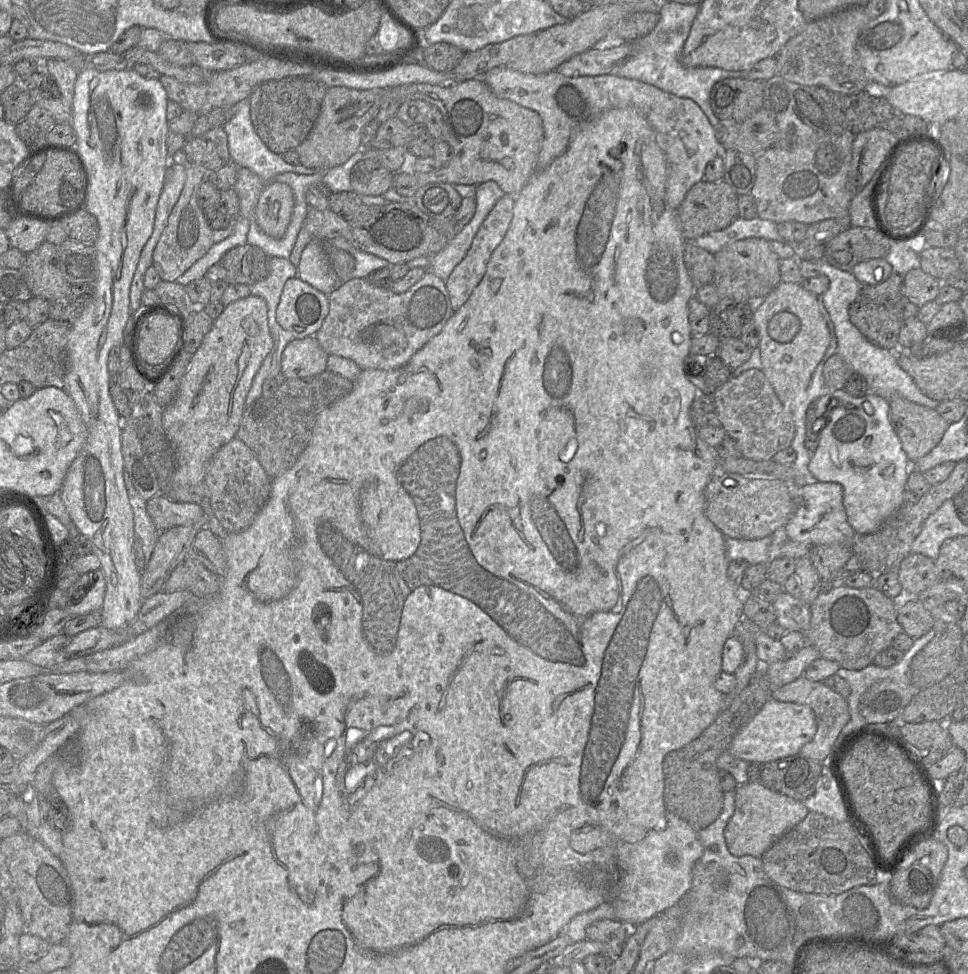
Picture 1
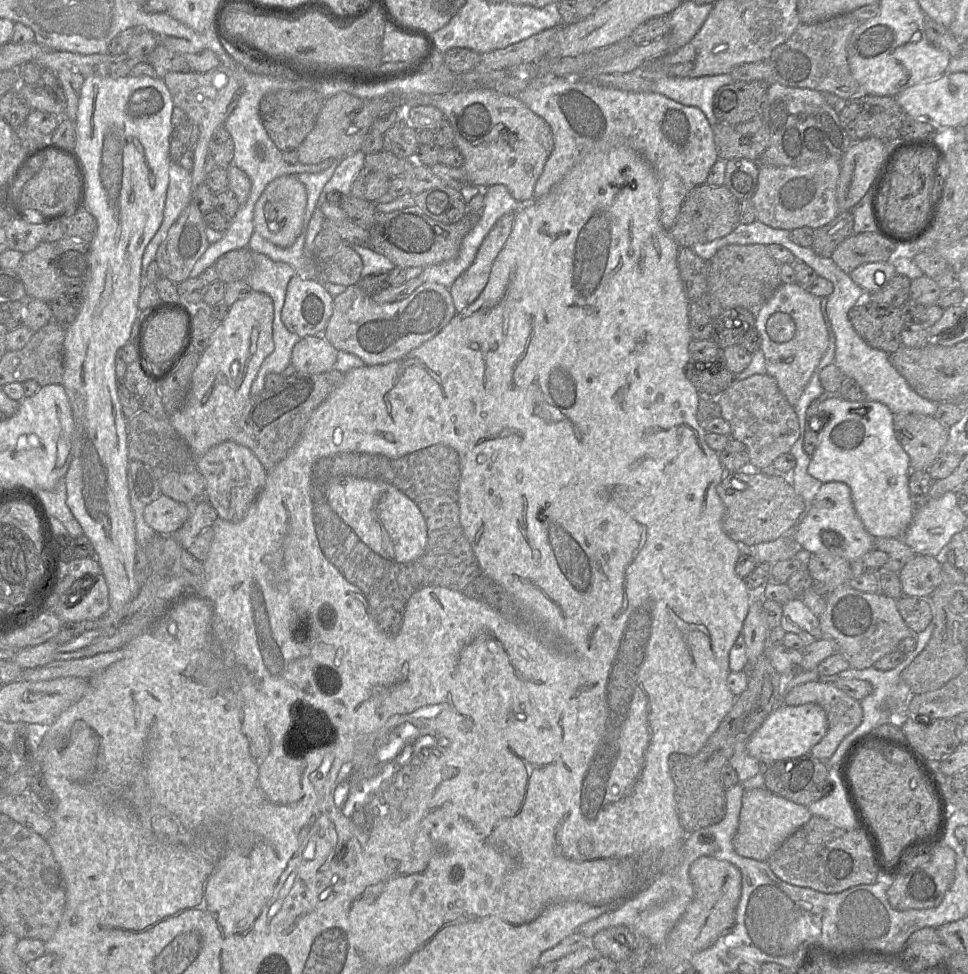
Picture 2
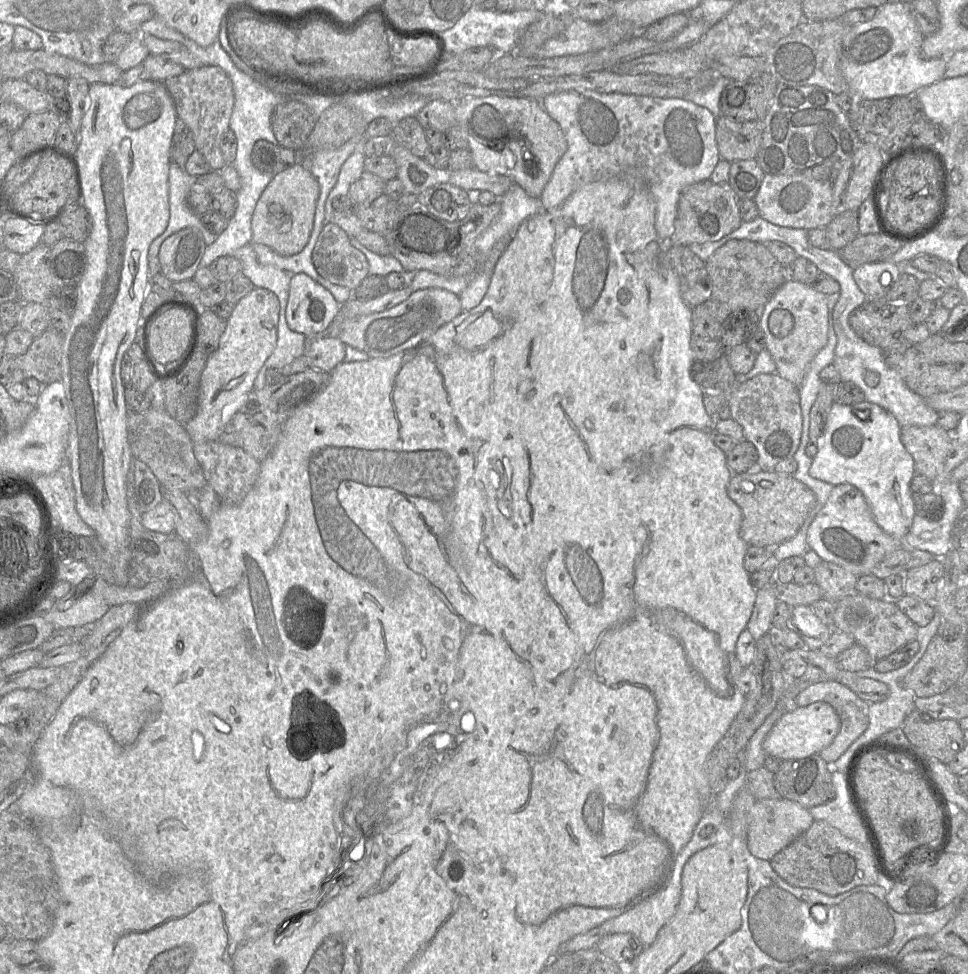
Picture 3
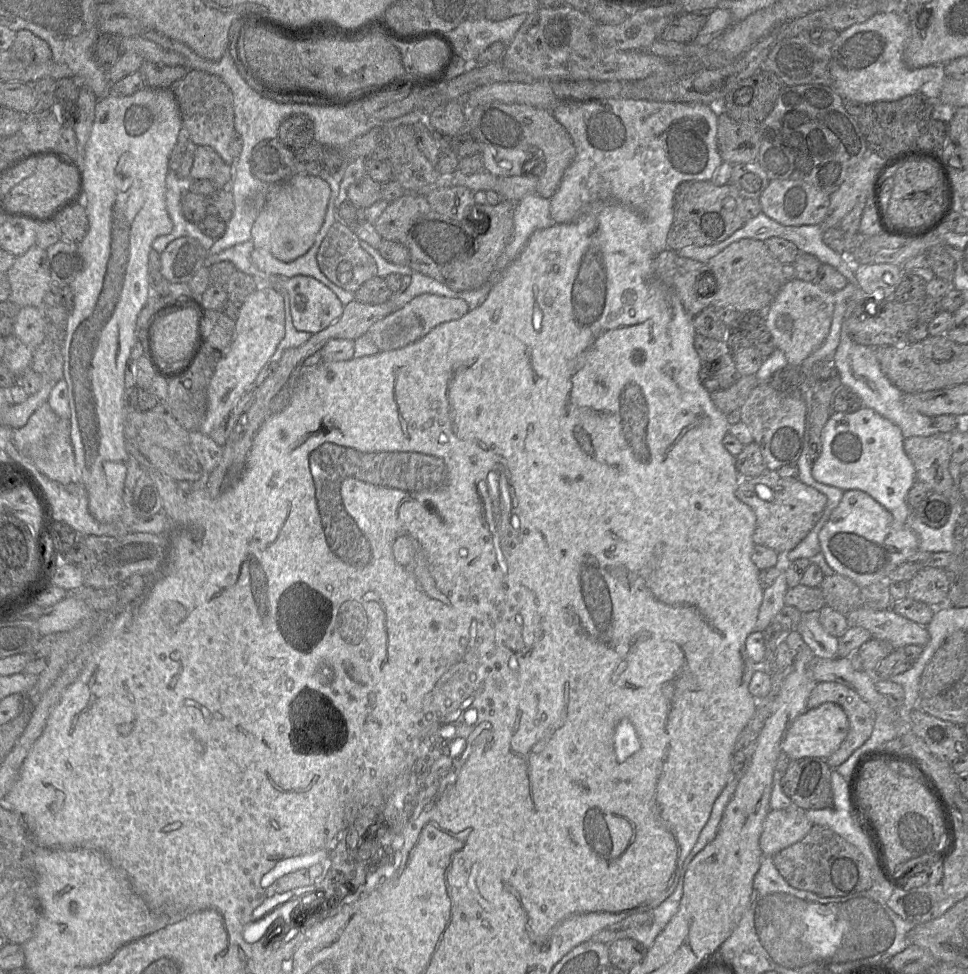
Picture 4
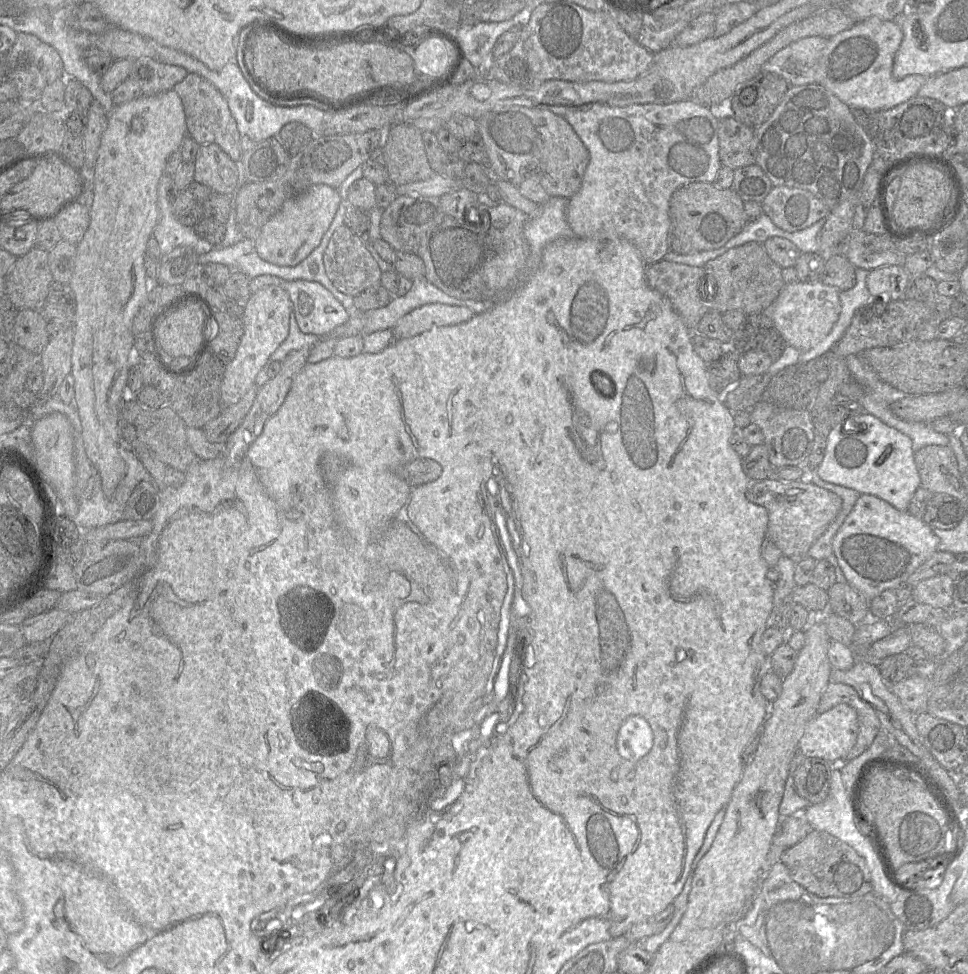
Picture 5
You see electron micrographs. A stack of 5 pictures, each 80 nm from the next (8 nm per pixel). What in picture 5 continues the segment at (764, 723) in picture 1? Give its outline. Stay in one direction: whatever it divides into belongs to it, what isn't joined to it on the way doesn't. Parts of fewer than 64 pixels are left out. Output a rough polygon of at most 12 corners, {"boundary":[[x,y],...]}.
{"boundary":[[839,704],[807,724],[798,751],[841,769],[858,734],[854,708]]}

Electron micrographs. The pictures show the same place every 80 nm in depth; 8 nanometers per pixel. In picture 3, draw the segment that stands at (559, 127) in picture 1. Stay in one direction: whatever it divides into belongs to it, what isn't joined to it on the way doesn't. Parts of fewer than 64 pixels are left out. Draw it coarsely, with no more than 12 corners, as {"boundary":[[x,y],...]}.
{"boundary":[[570,90],[540,102],[567,150],[539,197],[640,177],[668,242],[721,159],[687,99]]}

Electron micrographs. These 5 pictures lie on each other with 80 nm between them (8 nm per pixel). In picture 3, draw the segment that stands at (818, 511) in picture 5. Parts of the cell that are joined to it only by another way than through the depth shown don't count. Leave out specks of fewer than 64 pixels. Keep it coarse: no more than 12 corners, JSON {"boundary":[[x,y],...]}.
{"boundary":[[787,473],[733,474],[750,546],[794,537],[815,494]]}

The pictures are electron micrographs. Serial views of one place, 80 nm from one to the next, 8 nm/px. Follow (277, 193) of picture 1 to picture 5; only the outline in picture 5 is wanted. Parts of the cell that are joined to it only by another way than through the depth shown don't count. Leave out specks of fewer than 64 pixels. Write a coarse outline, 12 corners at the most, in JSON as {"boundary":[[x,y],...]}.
{"boundary":[[318,184],[288,200],[254,240],[293,267],[321,242],[342,202]]}

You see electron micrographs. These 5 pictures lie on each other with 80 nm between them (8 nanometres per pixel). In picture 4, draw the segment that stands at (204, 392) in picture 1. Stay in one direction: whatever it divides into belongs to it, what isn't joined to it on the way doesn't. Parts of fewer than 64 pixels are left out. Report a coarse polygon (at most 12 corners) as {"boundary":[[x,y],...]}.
{"boundary":[[258,287],[239,306],[235,339],[216,363],[210,435],[285,335],[283,296]]}

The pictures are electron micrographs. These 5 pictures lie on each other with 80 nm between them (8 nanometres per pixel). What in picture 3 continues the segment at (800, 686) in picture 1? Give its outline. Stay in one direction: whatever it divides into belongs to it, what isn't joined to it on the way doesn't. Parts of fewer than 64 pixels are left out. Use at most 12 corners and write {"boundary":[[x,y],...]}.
{"boundary":[[836,681],[810,684],[798,707],[830,704],[839,732],[819,753],[833,764],[868,728],[869,704]]}

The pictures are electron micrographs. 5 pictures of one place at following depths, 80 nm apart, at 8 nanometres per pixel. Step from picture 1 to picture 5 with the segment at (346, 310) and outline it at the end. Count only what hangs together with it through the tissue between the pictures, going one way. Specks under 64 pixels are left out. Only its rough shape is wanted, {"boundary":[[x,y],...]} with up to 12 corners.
{"boundary":[[426,304],[400,318],[394,340],[469,321],[468,307]]}

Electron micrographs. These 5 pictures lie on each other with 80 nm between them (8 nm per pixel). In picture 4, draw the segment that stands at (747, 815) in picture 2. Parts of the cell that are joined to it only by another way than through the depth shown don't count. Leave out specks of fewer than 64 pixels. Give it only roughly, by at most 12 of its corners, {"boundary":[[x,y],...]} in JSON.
{"boundary":[[795,805],[771,810],[759,841],[773,857],[801,841],[812,827]]}

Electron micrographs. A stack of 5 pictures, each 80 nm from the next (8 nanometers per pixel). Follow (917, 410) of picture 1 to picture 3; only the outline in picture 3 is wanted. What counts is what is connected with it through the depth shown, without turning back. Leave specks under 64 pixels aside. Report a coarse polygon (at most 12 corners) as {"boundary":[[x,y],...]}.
{"boundary":[[938,425],[901,429],[916,474],[950,479],[952,433]]}

